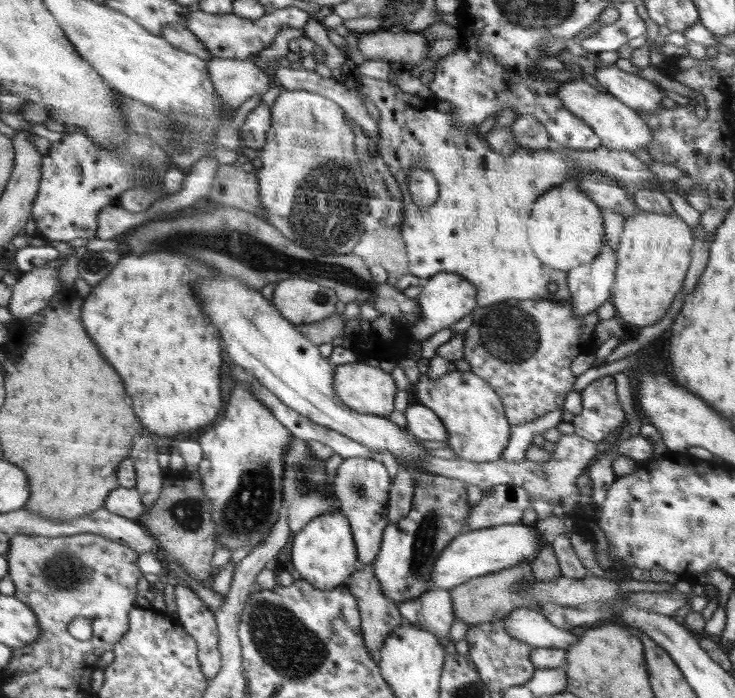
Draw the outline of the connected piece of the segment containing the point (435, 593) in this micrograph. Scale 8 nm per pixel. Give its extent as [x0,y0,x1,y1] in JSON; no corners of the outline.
[398,589,456,638]

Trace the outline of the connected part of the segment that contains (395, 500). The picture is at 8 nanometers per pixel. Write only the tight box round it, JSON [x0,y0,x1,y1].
[387,466,414,522]

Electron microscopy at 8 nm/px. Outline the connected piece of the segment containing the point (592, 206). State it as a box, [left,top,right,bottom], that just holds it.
[530,181,605,272]

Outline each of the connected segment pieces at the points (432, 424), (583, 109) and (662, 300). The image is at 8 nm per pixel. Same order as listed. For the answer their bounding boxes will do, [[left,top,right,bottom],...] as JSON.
[[405,404,449,441],[556,79,653,153],[613,211,694,327]]

